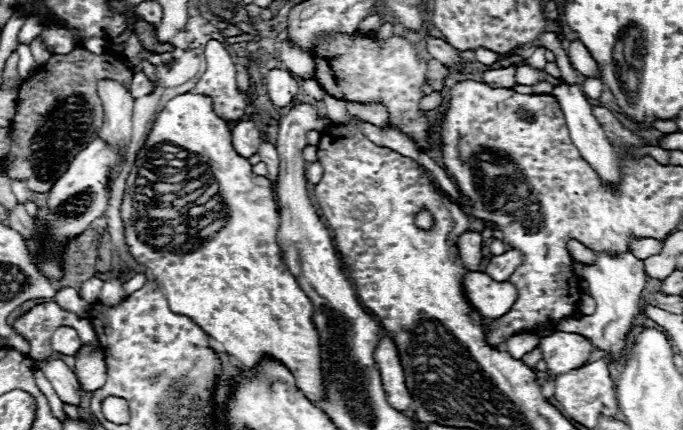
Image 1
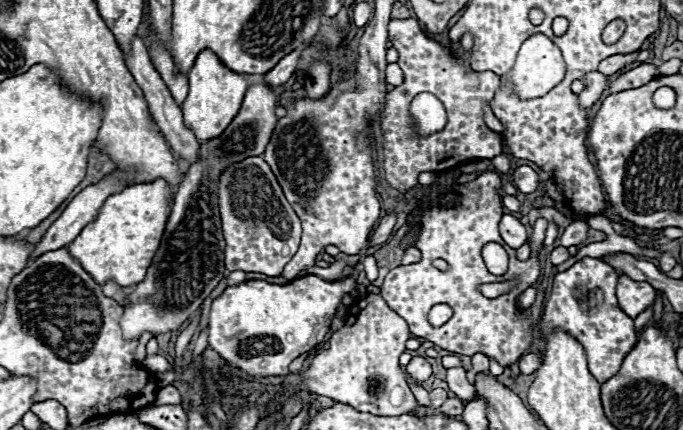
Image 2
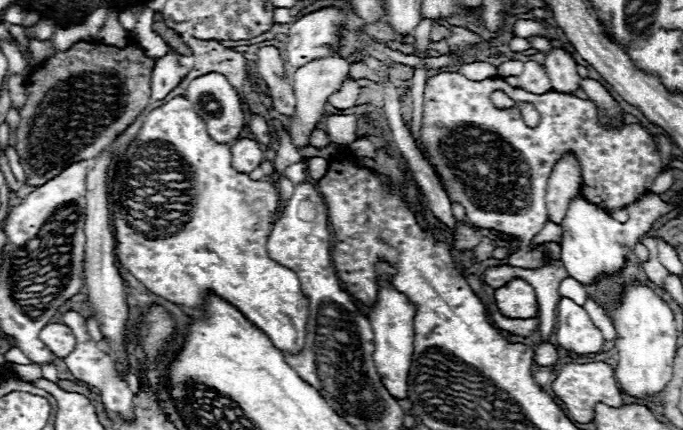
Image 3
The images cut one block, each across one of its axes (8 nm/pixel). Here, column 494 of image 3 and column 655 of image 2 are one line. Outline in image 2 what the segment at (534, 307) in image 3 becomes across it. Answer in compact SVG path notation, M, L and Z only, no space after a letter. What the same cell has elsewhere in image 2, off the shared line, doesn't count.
M620 274L620 278L618 278L616 296L618 296L620 308L630 318L636 318L638 314L642 314L646 308L654 306L654 302L656 302L656 290L648 282L634 282L624 274Z

